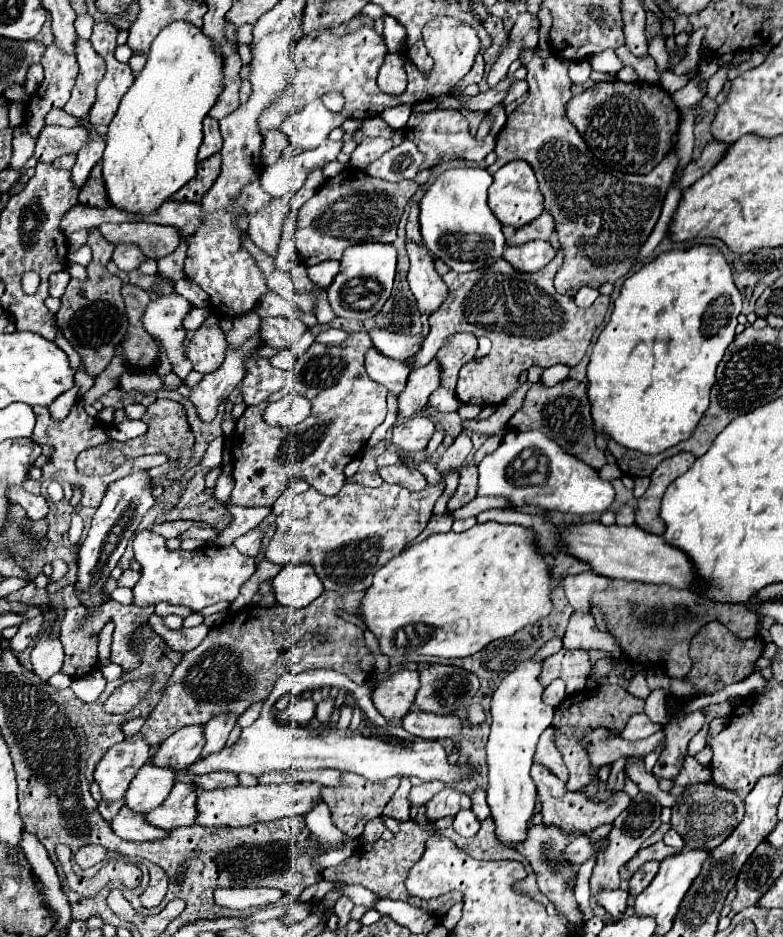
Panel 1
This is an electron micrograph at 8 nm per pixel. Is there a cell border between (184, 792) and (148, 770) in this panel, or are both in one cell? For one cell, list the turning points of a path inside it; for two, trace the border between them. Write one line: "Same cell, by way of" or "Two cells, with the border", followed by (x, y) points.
Two cells, with the border (144, 815), (159, 807), (159, 804), (162, 804), (167, 799), (174, 783), (179, 778)

